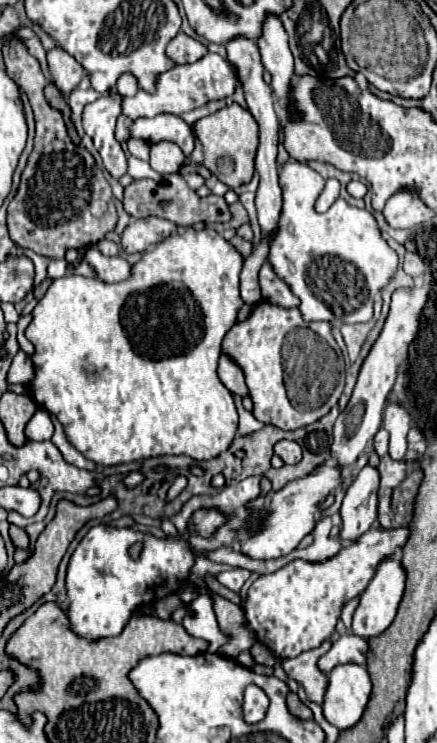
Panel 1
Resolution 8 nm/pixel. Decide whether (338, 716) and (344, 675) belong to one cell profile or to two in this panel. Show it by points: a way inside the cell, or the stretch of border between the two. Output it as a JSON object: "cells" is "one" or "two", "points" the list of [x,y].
{"cells":"one","points":[[345,697]]}

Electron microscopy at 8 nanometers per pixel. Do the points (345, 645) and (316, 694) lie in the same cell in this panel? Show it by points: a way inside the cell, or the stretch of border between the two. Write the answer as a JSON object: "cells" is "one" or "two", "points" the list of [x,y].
{"cells":"two","points":[[328,675],[322,673],[321,669],[318,669],[318,659],[325,655],[326,651],[330,650],[334,638]]}

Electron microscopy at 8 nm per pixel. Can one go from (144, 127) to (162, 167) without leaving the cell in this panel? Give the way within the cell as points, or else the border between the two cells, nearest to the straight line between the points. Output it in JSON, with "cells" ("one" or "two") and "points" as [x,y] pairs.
{"cells":"two","points":[[150,145],[163,140],[174,142],[181,148],[187,160]]}

